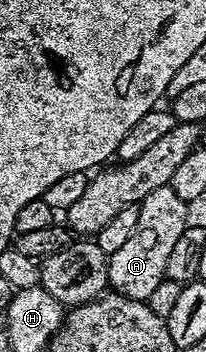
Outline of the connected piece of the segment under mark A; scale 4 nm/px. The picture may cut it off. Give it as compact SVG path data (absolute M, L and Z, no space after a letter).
M163 185L158 187L158 191L150 191L139 206L138 227L134 227L134 235L130 235L130 240L108 258L108 283L121 297L147 302L148 297L154 295L154 287L165 280L166 259L170 259L170 250L190 224L190 205L178 197L178 191L174 191L171 185Z

